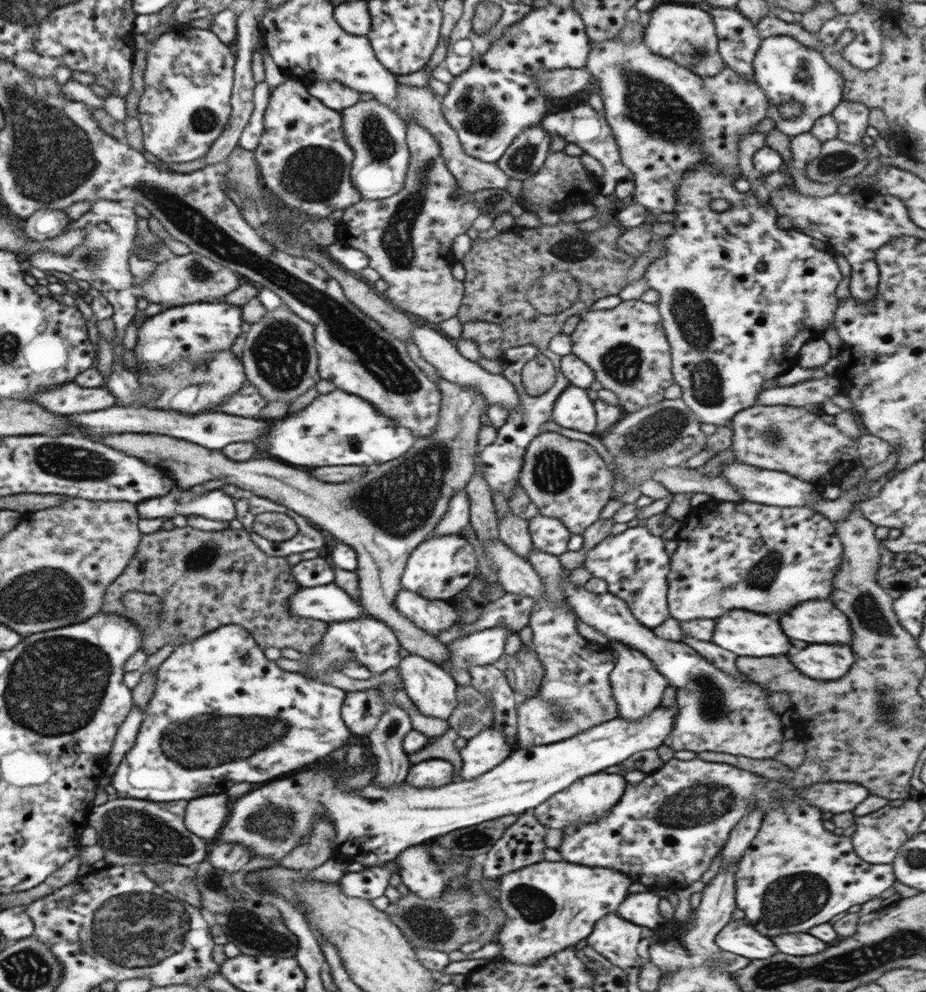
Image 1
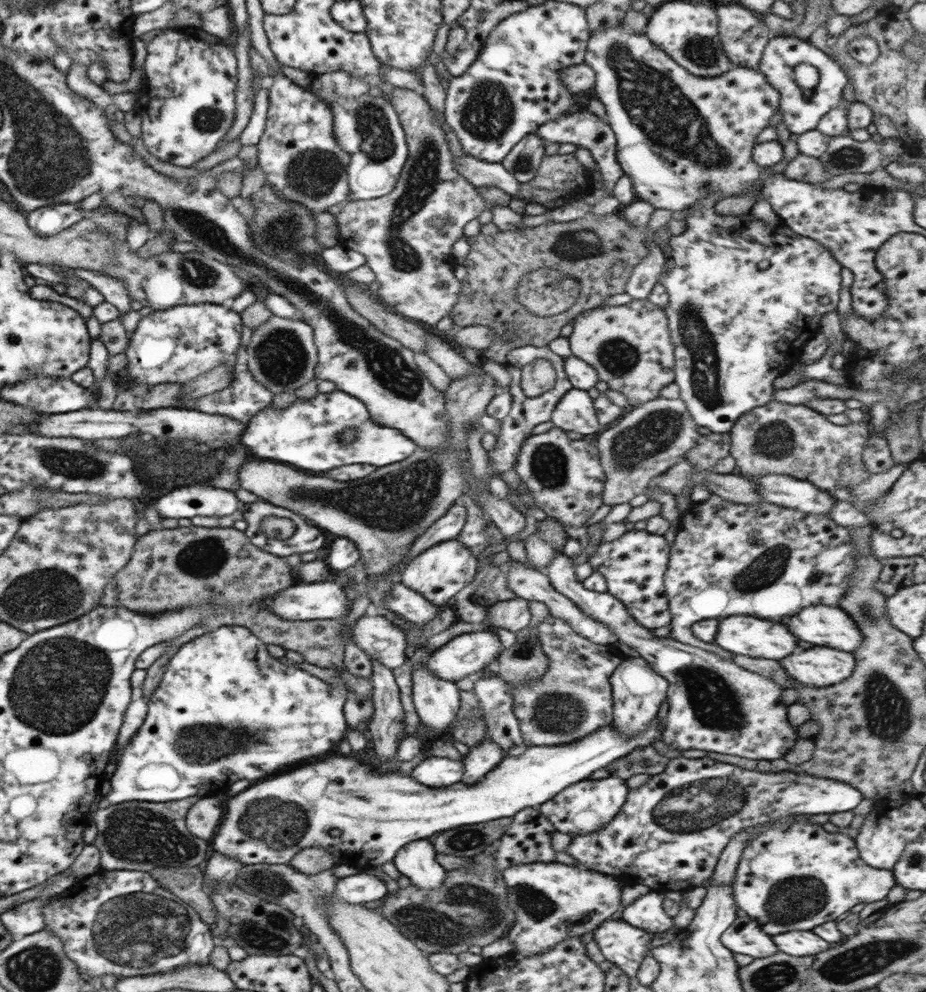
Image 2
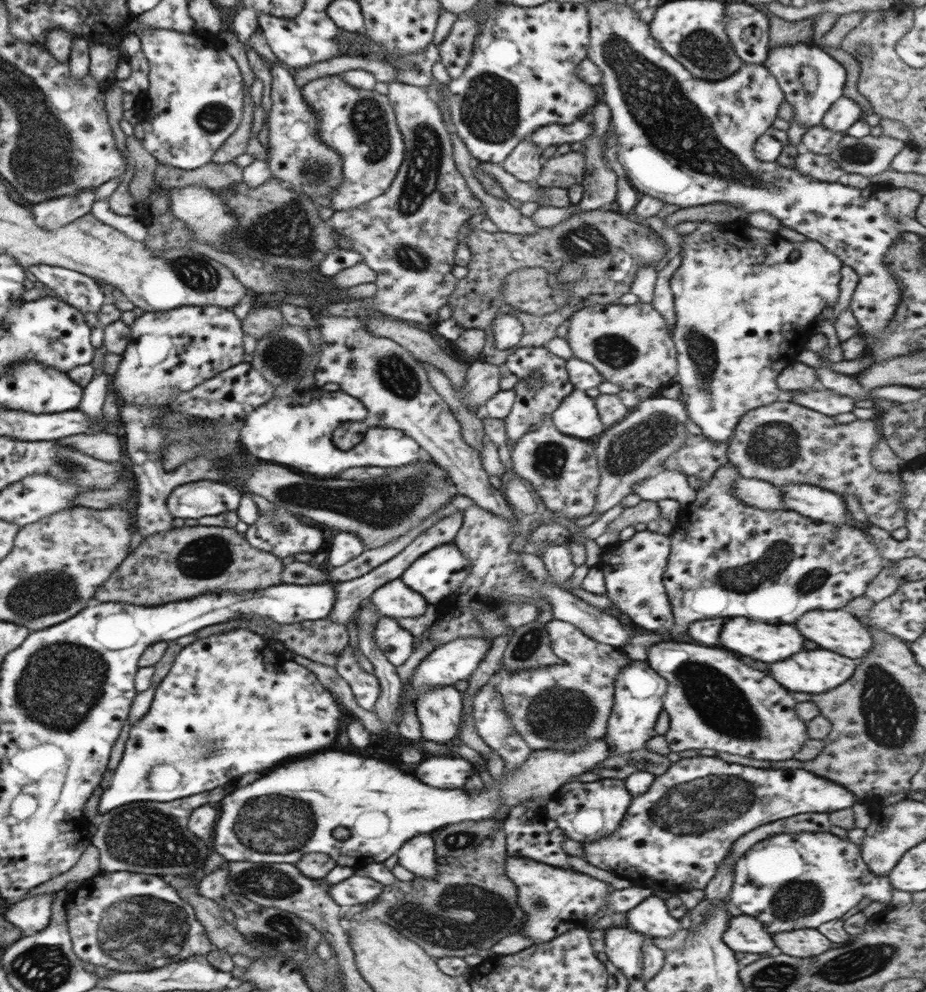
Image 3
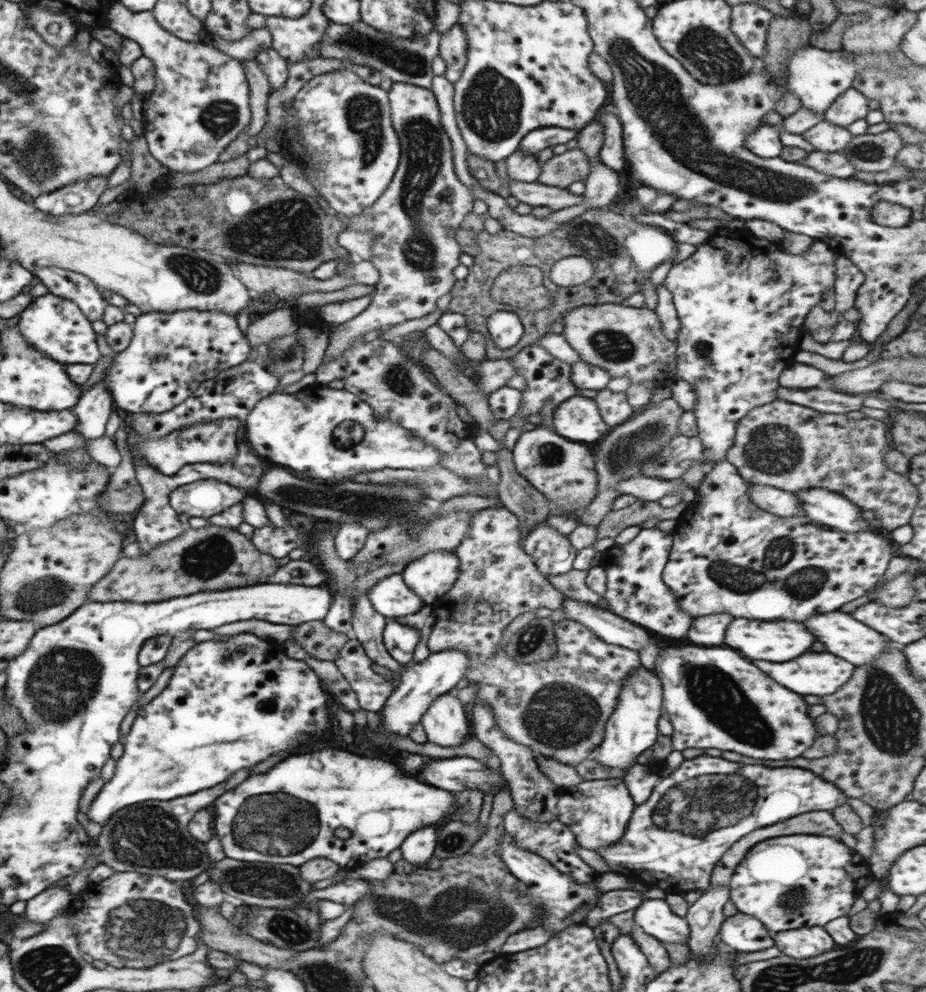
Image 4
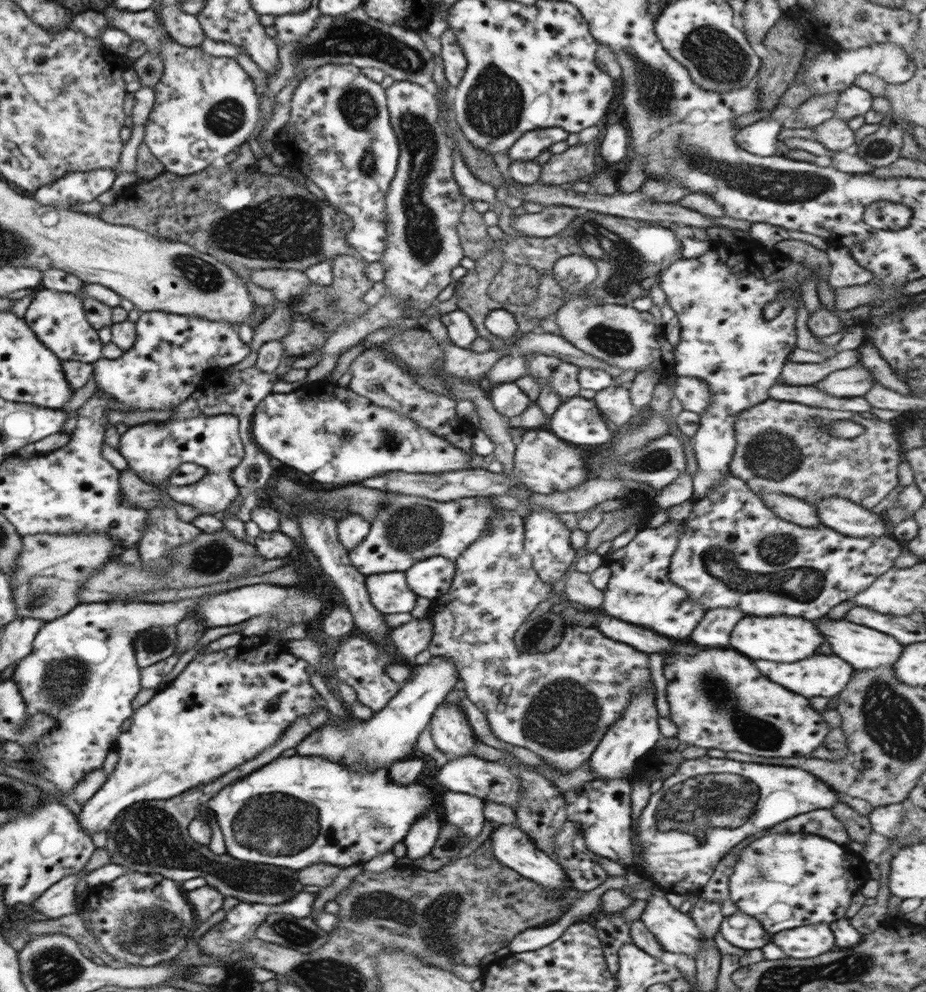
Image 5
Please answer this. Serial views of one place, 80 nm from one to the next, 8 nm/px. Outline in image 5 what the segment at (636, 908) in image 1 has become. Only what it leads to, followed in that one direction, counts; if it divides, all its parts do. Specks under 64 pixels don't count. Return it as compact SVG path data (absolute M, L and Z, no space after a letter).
M653 883L652 895L647 899L648 904L640 920L665 951L690 954L695 959L705 938L701 936L690 914L682 914L673 908L665 897L666 892L656 886Z

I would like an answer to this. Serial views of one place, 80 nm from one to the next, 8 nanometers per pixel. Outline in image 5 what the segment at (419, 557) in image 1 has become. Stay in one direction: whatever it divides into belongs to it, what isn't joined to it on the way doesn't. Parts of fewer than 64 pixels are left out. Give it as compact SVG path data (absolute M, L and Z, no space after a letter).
M429 556L415 561L404 574L412 592L432 600L449 591L455 575L455 562L448 560L448 557Z

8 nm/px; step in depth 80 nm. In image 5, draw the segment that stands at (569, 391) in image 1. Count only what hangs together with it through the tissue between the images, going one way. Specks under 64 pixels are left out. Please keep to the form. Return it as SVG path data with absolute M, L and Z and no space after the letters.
M578 395L556 405L546 427L560 440L581 447L605 447L615 439L593 400Z

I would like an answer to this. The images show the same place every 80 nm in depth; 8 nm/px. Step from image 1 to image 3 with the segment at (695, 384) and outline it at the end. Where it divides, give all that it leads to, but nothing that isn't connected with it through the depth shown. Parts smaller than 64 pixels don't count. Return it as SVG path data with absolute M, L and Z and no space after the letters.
M698 221L697 228L690 233L681 243L682 260L680 266L671 276L669 285L672 291L676 322L671 332L677 350L677 374L676 383L682 387L682 397L686 399L685 408L690 418L690 425L702 430L701 436L714 442L714 444L726 444L734 436L734 428L739 420L757 407L767 406L778 401L781 394L777 386L778 376L784 368L790 367L796 362L796 356L807 348L807 342L814 333L815 320L819 318L824 308L834 307L838 302L841 281L841 268L844 263L823 244L805 238L805 240L788 240L778 234L754 228L754 225L744 223L724 223Z

